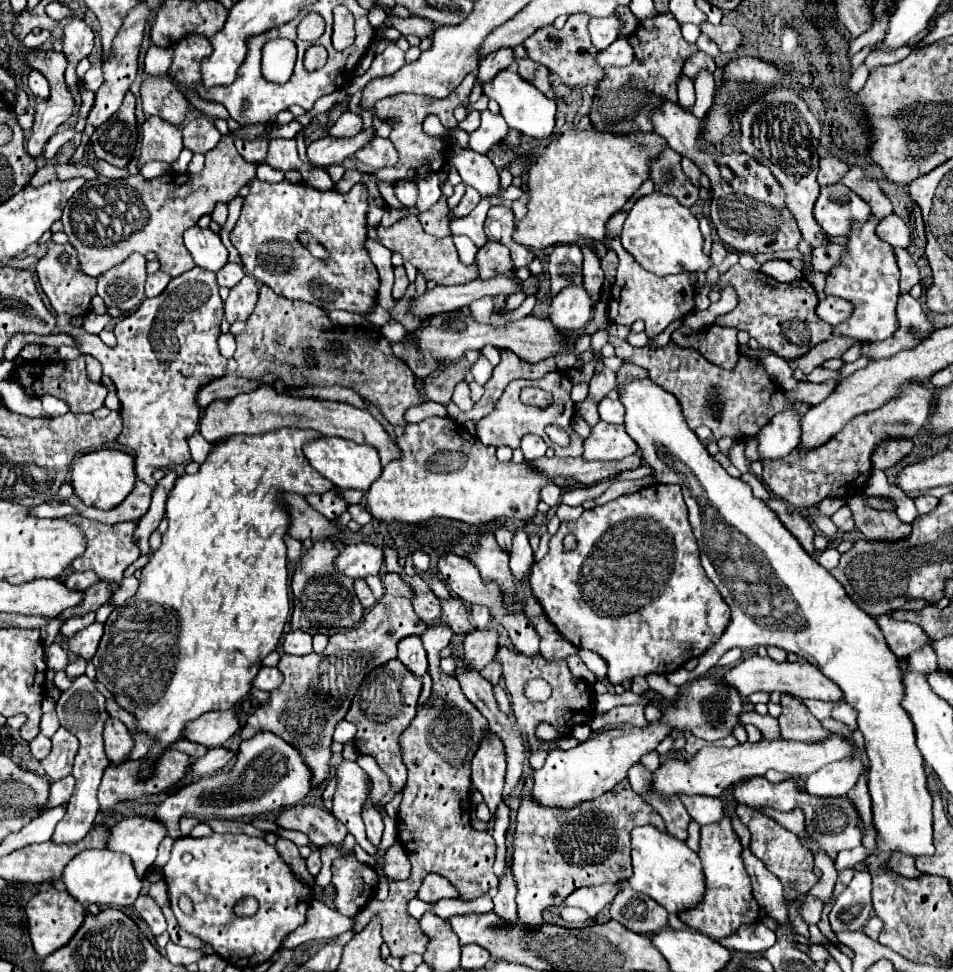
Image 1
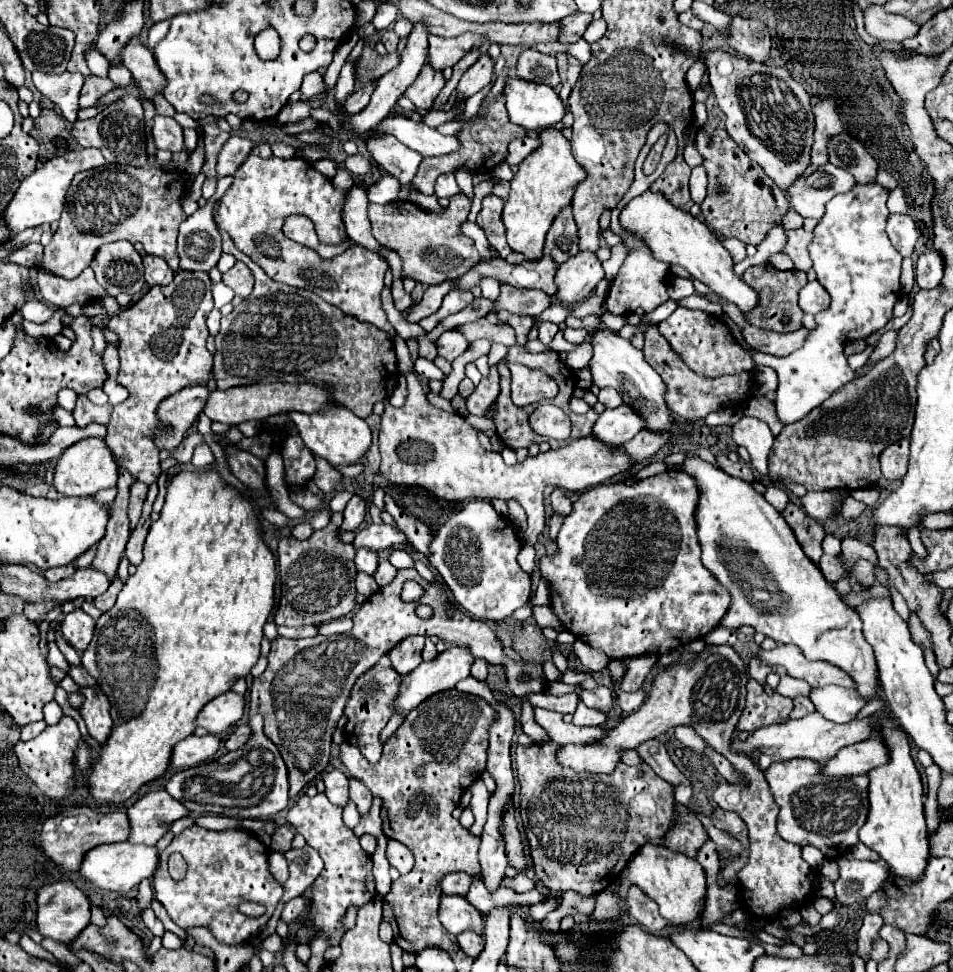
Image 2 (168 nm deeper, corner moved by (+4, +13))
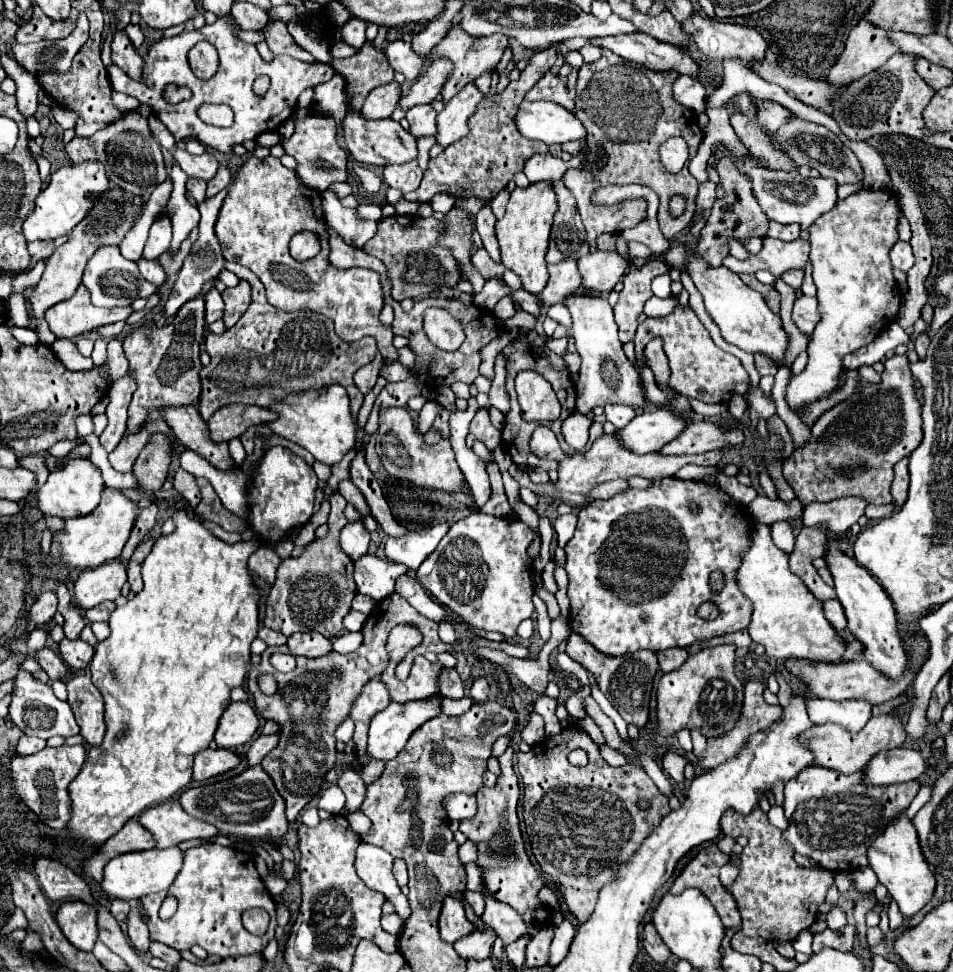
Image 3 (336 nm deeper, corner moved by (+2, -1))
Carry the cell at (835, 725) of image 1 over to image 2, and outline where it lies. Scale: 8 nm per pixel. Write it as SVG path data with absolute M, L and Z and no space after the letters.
M794 698L794 712L792 712L792 718L802 718L806 714L814 712L814 706L810 704L808 698Z

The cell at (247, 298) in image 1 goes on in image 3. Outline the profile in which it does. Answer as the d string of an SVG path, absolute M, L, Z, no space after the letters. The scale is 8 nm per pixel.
M240 282L236 288L226 288L222 292L222 300L224 300L224 324L226 328L232 328L240 316L244 314L244 310L248 308L250 302L250 290L248 290L248 282Z

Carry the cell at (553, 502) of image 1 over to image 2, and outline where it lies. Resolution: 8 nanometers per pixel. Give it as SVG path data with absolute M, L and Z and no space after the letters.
M554 488L552 490L552 494L550 494L550 502L552 502L552 508L554 508L554 512L558 512L558 514L570 514L570 510L572 510L572 502L568 500L568 496L560 490L560 488Z

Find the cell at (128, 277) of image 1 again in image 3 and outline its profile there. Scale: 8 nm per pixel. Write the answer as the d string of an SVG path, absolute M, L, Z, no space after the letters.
M102 246L96 250L96 254L88 260L84 276L82 276L82 284L88 288L92 304L94 306L130 306L136 298L148 298L150 294L158 292L158 288L150 282L146 282L142 278L142 274L138 272L136 262L126 260L118 246Z

